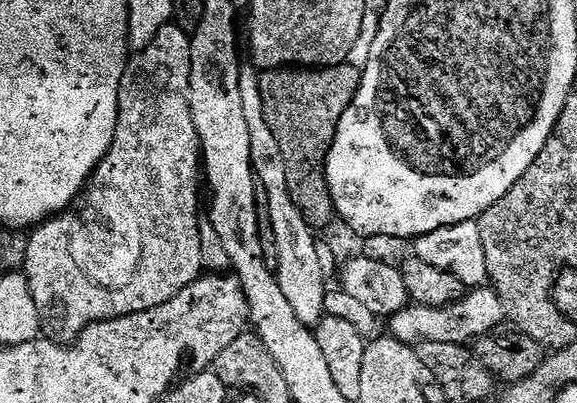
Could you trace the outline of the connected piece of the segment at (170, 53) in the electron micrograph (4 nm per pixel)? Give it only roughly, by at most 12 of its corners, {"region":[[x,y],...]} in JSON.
{"region":[[191,39],[123,69],[109,152],[34,227],[40,319],[78,336],[204,273]]}

